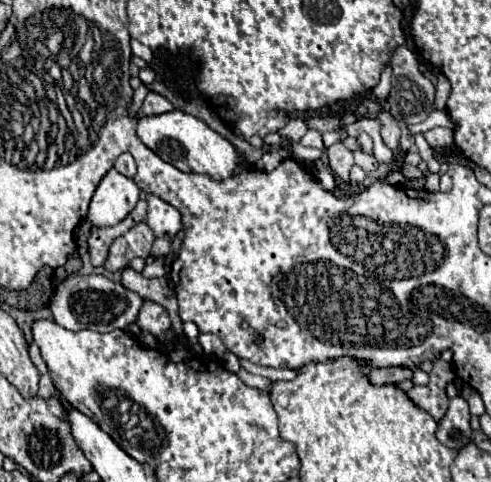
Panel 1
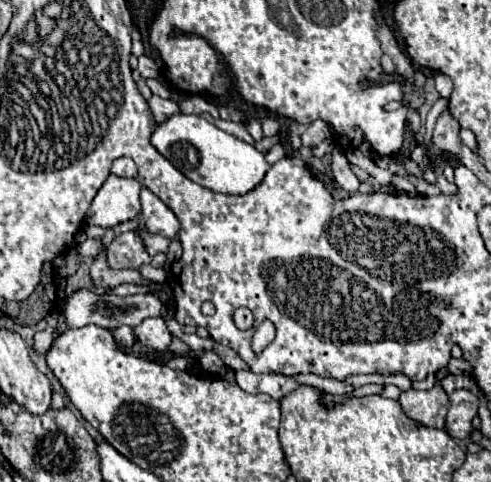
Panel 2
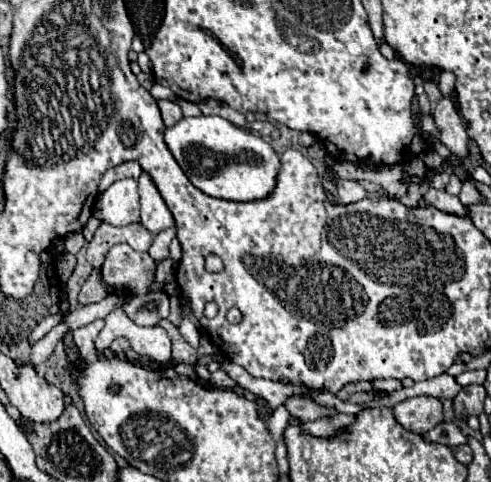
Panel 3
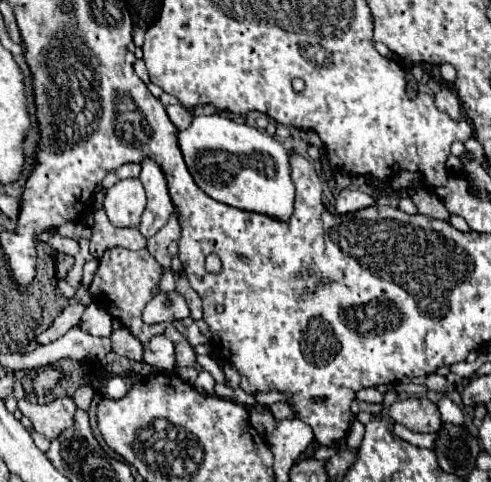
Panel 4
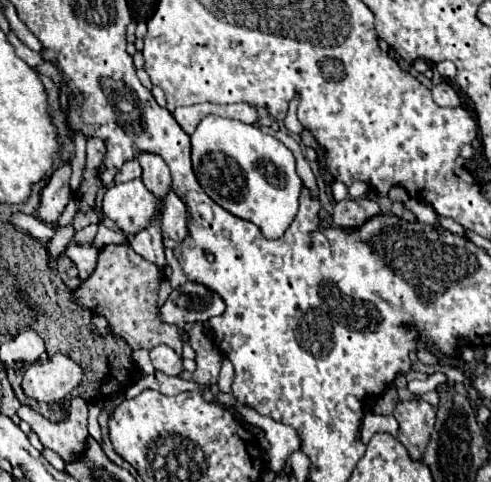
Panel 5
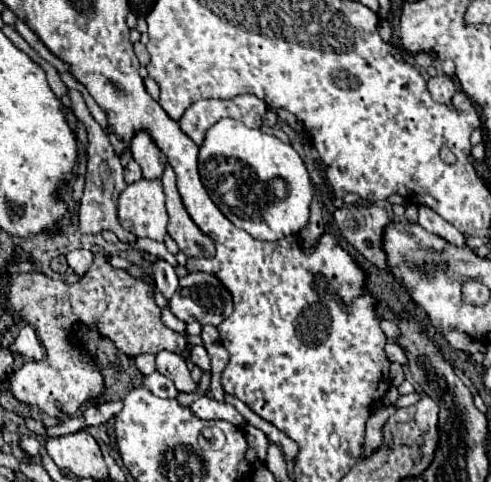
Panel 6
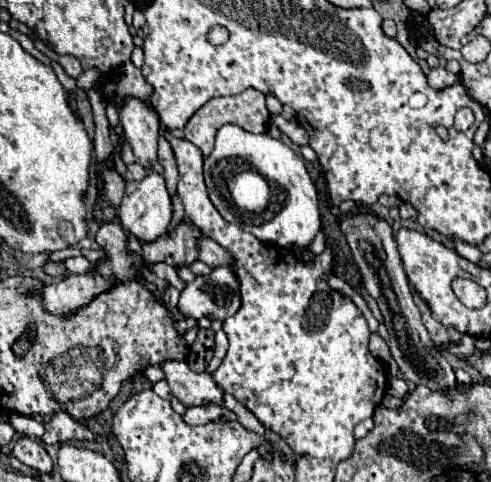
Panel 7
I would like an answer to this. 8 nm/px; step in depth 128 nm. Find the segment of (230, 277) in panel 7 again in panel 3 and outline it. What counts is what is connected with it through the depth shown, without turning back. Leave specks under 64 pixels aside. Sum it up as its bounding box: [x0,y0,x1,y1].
[124,292,170,326]

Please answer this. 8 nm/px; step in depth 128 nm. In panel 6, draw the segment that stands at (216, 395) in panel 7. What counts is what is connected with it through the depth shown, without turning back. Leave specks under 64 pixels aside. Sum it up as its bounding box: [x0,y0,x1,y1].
[156,352,198,392]

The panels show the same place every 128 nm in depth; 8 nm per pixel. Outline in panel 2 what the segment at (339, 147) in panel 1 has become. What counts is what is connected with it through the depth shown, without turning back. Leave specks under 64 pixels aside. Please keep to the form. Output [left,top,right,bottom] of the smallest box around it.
[332,148,360,194]

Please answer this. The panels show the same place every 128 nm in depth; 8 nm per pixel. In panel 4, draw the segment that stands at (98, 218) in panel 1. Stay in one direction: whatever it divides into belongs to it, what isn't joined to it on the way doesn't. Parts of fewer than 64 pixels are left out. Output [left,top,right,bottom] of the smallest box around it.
[104,178,146,228]

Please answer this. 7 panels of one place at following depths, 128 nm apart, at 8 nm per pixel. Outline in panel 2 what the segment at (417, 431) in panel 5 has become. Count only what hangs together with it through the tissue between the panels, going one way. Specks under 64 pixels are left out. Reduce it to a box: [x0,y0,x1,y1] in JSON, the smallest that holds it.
[400,386,450,428]

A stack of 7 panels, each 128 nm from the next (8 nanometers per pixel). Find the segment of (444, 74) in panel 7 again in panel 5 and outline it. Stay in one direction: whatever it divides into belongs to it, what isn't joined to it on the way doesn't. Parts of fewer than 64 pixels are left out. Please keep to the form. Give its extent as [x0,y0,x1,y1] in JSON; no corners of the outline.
[432,80,460,106]

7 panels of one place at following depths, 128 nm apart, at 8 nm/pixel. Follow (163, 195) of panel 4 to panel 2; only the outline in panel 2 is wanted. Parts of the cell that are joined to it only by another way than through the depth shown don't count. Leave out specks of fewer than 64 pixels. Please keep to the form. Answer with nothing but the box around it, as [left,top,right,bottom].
[140,186,180,238]

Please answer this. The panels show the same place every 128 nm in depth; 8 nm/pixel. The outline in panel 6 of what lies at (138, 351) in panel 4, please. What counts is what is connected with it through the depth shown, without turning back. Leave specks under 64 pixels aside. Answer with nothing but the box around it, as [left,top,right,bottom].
[136,354,156,376]

